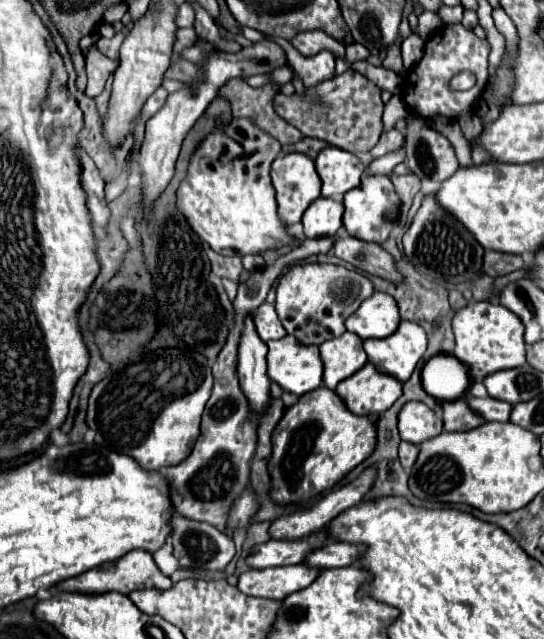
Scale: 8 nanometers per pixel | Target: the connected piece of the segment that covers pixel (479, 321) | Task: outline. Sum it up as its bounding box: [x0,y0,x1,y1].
[452,301,526,379]

